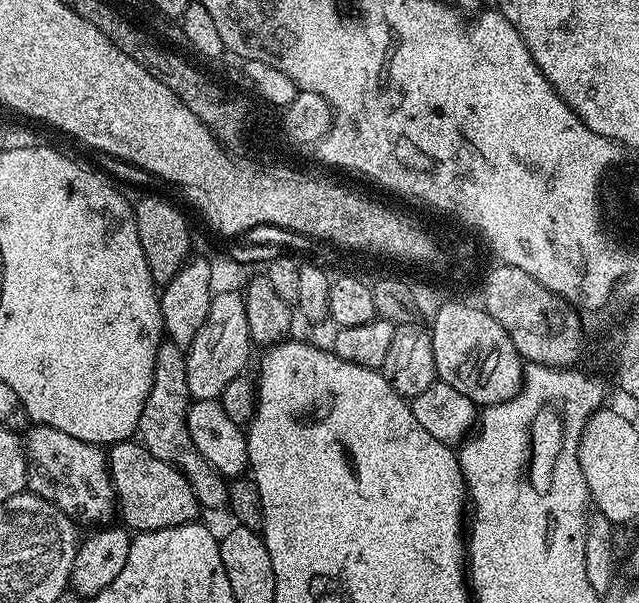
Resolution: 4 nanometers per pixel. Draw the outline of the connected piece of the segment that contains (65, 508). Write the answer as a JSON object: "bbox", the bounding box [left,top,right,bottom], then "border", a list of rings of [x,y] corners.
{"bbox":[23,425,117,525],"border":[[[40,425],[30,426],[30,431],[23,435],[25,446],[25,460],[29,462],[27,469],[27,487],[33,494],[51,501],[63,513],[67,513],[70,519],[78,524],[97,523],[93,525],[105,525],[114,518],[117,507],[117,495],[113,491],[113,482],[109,476],[109,465],[107,455],[96,443],[79,441],[79,437],[71,437],[68,433],[59,433],[59,429],[42,427]]]}

